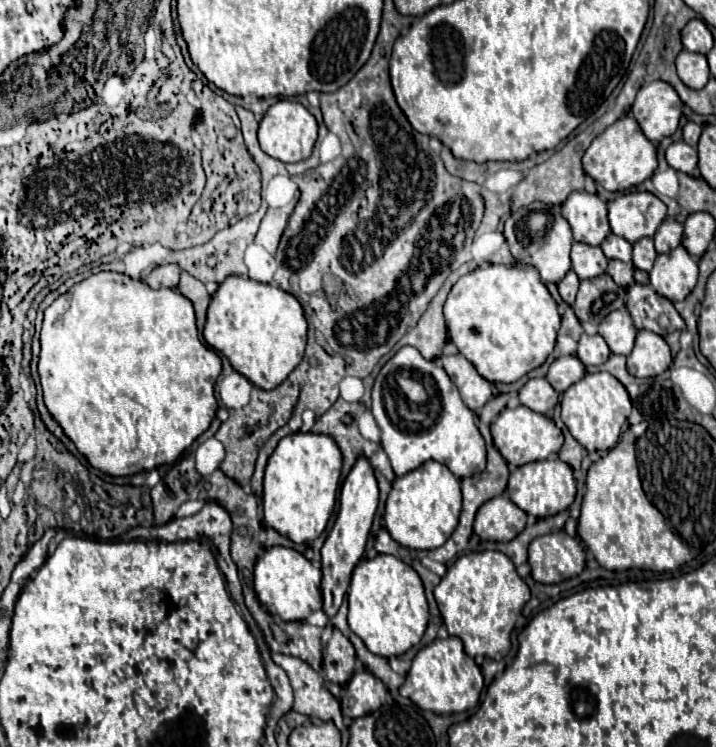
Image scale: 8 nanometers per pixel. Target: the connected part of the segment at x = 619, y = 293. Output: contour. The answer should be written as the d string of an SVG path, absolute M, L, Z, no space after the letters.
M608 274L582 280L576 302L572 304L574 314L580 322L600 324L612 310L624 310L626 290L616 286Z

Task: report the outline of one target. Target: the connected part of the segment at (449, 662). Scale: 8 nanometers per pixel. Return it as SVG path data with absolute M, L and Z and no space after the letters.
M450 636L446 640L436 638L432 644L424 646L416 654L412 668L408 670L406 682L400 688L400 694L410 698L422 710L430 710L436 714L454 714L476 708L482 688L484 688L484 680L480 668L464 652L462 640Z

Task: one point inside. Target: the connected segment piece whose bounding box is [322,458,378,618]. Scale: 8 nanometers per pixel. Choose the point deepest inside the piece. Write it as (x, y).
(344, 546)

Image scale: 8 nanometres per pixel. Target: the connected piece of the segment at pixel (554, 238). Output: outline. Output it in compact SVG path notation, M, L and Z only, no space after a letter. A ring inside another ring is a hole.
M534 202L530 206L524 206L520 208L518 212L514 212L506 224L504 224L504 236L506 236L506 242L510 246L510 252L512 256L522 262L522 264L532 264L540 270L540 278L544 284L548 282L560 282L566 272L571 269L572 262L570 259L570 251L573 244L573 235L570 224L566 222L566 218L562 218L560 210L558 208L550 208L546 204L540 204L540 202ZM534 214L542 214L546 220L542 226L536 226L536 228L530 228L528 226L528 220L530 216Z

